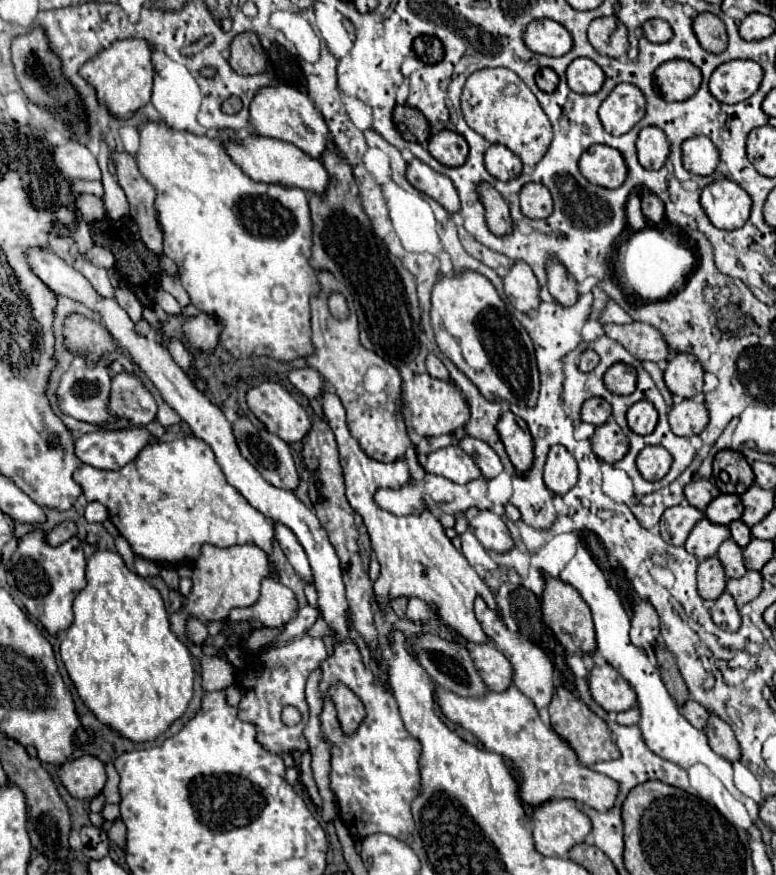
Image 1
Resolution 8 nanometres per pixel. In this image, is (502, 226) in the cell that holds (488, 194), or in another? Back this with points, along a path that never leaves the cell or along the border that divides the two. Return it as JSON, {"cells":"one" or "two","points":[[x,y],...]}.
{"cells":"one","points":[[497,212]]}

